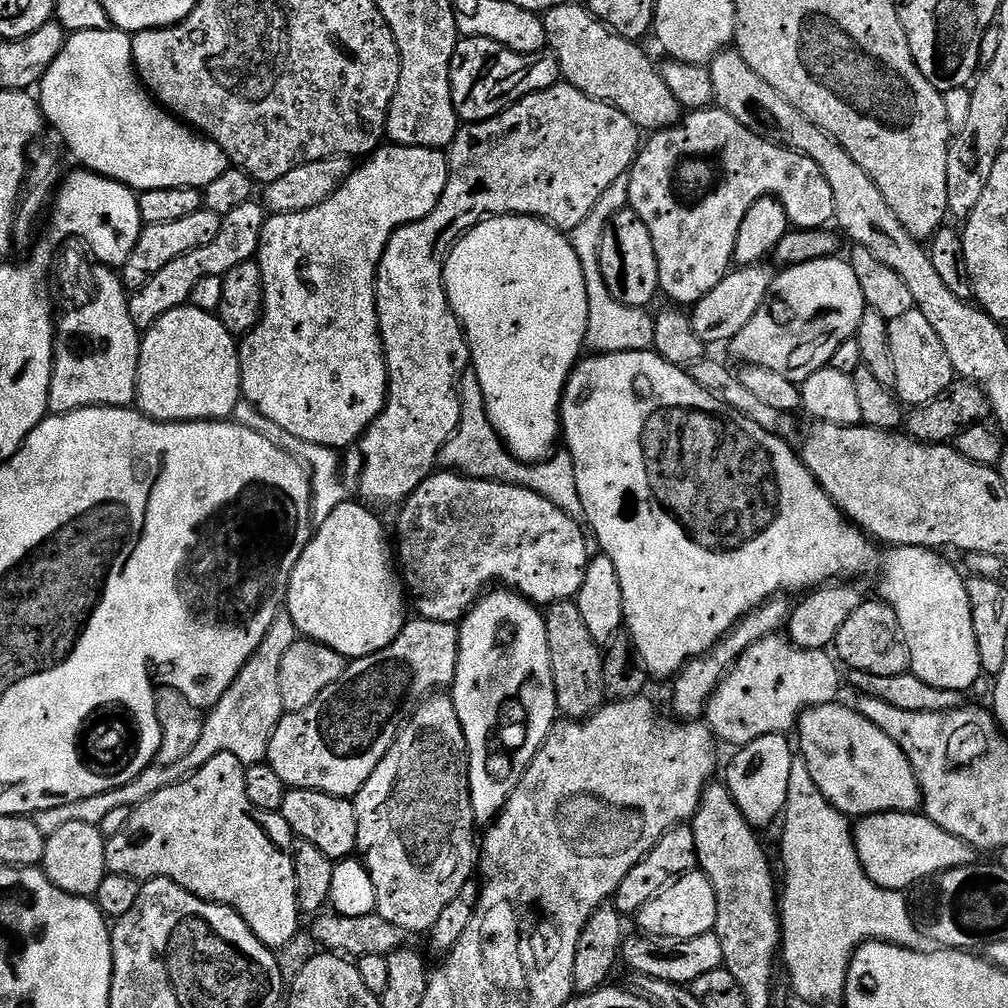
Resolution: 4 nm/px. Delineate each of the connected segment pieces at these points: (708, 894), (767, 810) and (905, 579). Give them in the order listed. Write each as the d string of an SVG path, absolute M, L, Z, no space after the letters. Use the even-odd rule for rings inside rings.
M702 871L688 872L665 886L662 891L640 912L635 913L634 920L640 923L639 931L646 936L665 936L666 938L698 938L698 934L706 934L716 927L718 918L718 898L710 878Z
M787 735L767 736L750 742L739 749L728 764L726 783L738 810L757 830L763 830L775 816L779 817L786 806L786 790L790 790L790 766L794 755L794 744Z
M895 546L889 547L888 552L884 556L884 561L880 564L880 592L879 599L898 614L898 622L900 623L900 634L904 637L906 646L908 647L908 663L910 672L930 686L941 688L942 690L954 690L962 693L967 693L968 688L972 688L976 684L976 679L982 676L980 670L980 659L978 658L978 642L974 638L974 622L972 621L972 600L968 597L968 585L965 577L960 577L960 572L952 564L947 564L946 561L940 560L941 553L931 548L898 548Z

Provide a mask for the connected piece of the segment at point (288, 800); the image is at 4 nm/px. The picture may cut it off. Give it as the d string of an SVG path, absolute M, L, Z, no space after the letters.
M309 788L288 791L279 813L292 827L293 837L310 842L334 862L349 859L356 852L358 842L358 814L355 803L343 796L331 796Z

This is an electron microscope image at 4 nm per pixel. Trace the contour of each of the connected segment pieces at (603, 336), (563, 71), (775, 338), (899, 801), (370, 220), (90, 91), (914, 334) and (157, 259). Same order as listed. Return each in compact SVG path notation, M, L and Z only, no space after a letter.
M627 179L614 182L598 202L594 202L594 210L570 233L574 246L574 254L578 254L578 262L582 262L582 274L586 278L586 302L590 302L590 318L586 318L587 351L592 354L618 354L619 352L647 352L654 342L654 316L651 311L634 306L626 306L610 294L610 286L606 286L606 278L602 278L602 234L614 218L614 214L625 211L629 207Z
M583 3L554 6L543 13L542 19L548 48L558 58L561 77L567 83L590 98L608 101L645 133L660 132L680 123L682 109L678 98L666 86L657 61L652 61L637 41L611 32Z
M825 256L823 260L811 260L785 267L781 272L784 273L775 277L767 298L754 314L754 318L730 341L730 348L734 355L741 356L741 361L766 366L766 370L778 370L796 378L811 368L831 365L834 350L838 350L842 342L855 337L866 305L862 298L862 286L858 286L858 278L847 259Z
M844 702L815 704L801 714L799 732L798 752L810 766L814 786L845 816L914 812L921 807L918 778L906 754L855 707L847 708Z
M401 144L381 146L361 164L364 164L361 168L360 165L353 167L352 173L340 183L340 189L330 198L326 198L326 202L322 202L310 210L302 210L298 214L269 215L265 219L258 253L258 263L262 270L262 282L264 283L264 310L259 324L238 344L240 349L240 390L243 399L250 401L260 413L266 418L270 418L270 422L274 422L274 426L282 426L282 430L286 430L286 434L294 434L294 438L302 438L302 442L310 442L337 450L348 448L352 443L353 447L368 431L368 427L380 417L384 403L388 401L388 364L384 361L384 343L380 337L380 323L376 309L376 275L382 254L392 235L402 225L418 222L426 214L430 214L430 210L434 210L434 206L438 206L438 198L442 198L442 190L446 190L448 181L448 157L443 151L435 148L407 148Z
M119 30L73 32L54 58L50 70L38 85L40 111L45 121L64 139L63 147L73 152L89 172L149 192L159 188L198 188L203 190L230 166L228 155L215 142L197 134L154 99L140 83L132 66L132 36Z
M913 310L890 320L888 333L890 354L894 354L890 372L896 375L894 392L901 405L928 404L950 387L954 381L954 373L950 358L946 354L946 346L942 346L942 338L938 338L938 330L930 326L930 321L922 313Z
M204 207L186 218L177 218L174 222L144 224L140 229L140 237L130 258L126 258L126 262L122 266L125 289L129 293L137 292L139 288L146 286L146 282L150 282L150 278L154 278L154 274L158 274L158 270L170 266L170 262L174 262L174 258L182 258L182 254L186 254L190 250L210 246L210 242L214 242L214 238L218 238L221 230L222 217Z

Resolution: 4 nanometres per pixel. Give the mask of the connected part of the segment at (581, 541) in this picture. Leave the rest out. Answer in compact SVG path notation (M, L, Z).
M436 470L408 495L408 499L403 501L400 510L400 521L396 524L396 536L394 532L394 540L398 545L398 571L407 595L410 597L411 607L412 604L416 607L415 615L421 620L459 625L460 621L467 616L468 611L476 605L476 601L485 595L486 589L489 587L487 584L491 580L500 580L496 582L503 582L505 585L511 586L521 596L525 596L537 606L547 606L557 604L559 600L575 598L582 586L582 578L586 578L586 566L590 557L586 554L586 538L582 538L580 521L570 518L562 510L558 510L558 506L554 506L554 502L542 498L542 494L538 494L534 490L519 488L516 484L499 484L497 480L472 479L460 475L456 471Z

